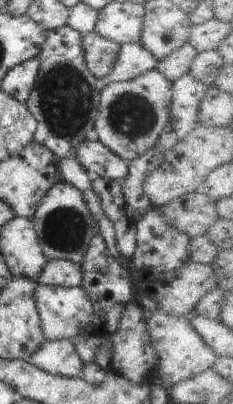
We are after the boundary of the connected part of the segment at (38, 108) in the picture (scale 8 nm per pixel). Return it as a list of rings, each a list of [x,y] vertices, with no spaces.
[[[65,24],[47,31],[45,45],[39,52],[40,72],[25,105],[37,120],[34,141],[45,146],[54,156],[75,157],[76,149],[94,129],[100,104],[100,91],[105,87],[89,70],[84,60],[82,35]]]

